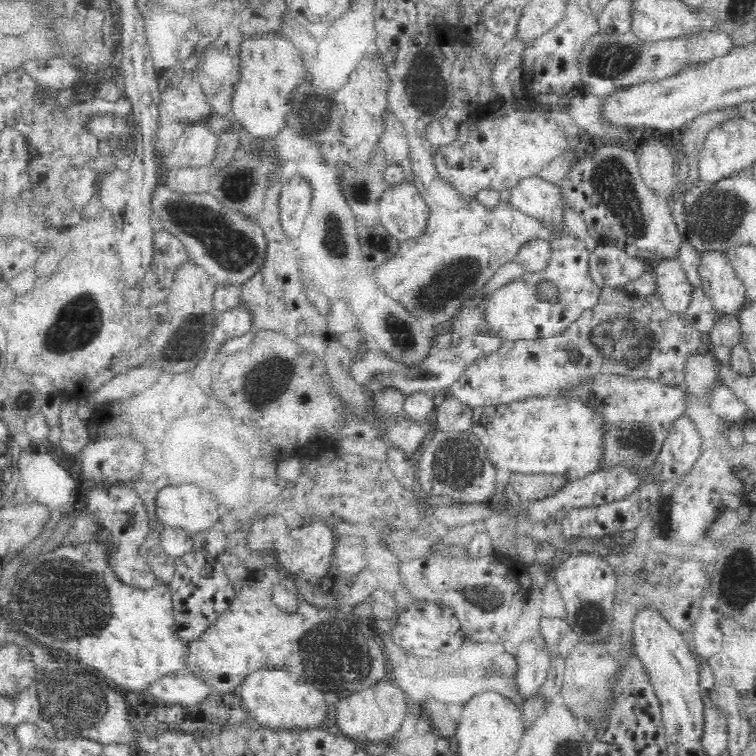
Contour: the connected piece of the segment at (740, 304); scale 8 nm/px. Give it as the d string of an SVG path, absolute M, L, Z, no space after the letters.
M723 251L701 255L700 276L705 295L721 315L737 315L747 305L744 283L736 276Z

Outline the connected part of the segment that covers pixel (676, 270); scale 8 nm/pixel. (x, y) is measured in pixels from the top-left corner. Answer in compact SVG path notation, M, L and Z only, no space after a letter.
M650 260L655 275L656 293L663 307L672 314L685 316L690 308L693 286L689 283L680 260Z

